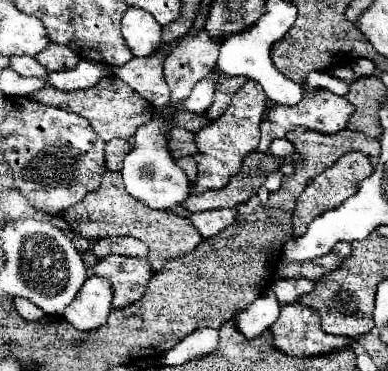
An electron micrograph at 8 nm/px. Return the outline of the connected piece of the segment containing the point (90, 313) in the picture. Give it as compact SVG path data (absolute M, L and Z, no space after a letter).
M87 277L79 295L65 307L63 317L79 331L91 331L101 327L111 311L111 283L103 277Z

